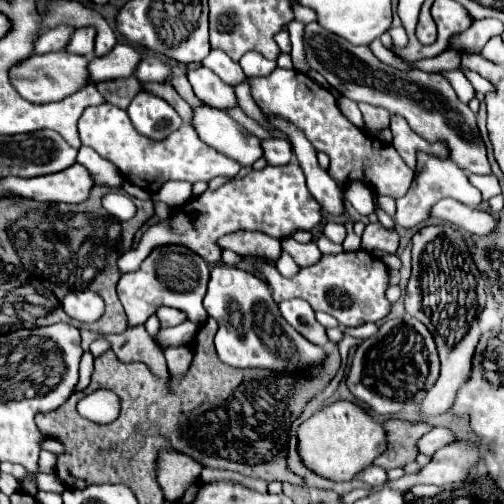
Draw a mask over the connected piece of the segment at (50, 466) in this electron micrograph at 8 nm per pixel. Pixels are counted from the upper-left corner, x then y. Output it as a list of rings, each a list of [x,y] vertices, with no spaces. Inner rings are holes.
[[[47,450],[41,452],[41,456],[39,456],[39,468],[41,468],[41,472],[51,474],[55,470],[55,462],[57,462],[57,454],[47,452]]]

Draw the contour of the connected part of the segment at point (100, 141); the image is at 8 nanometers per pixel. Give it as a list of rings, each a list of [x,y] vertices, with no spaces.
[[[101,104],[91,106],[83,112],[81,120],[81,142],[83,146],[95,148],[103,158],[111,160],[119,172],[123,172],[123,178],[141,186],[149,194],[159,192],[159,188],[169,180],[187,180],[197,182],[205,180],[209,182],[215,176],[237,176],[239,162],[231,160],[229,156],[215,152],[211,146],[201,142],[193,127],[183,124],[177,131],[167,136],[161,142],[149,140],[141,136],[125,110],[113,106],[113,104]]]

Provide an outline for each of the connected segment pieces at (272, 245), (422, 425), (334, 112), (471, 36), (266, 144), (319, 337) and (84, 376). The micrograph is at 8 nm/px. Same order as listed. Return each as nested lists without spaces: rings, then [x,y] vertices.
[[[239,230],[239,232],[221,237],[217,244],[222,248],[233,250],[241,256],[267,260],[271,264],[275,264],[281,256],[281,240],[271,238],[267,234],[261,234],[261,232]]]
[[[387,418],[385,420],[387,428],[387,450],[373,462],[379,464],[381,468],[397,468],[413,462],[419,454],[417,440],[425,436],[429,430],[435,426],[429,422],[409,422],[409,420],[397,420],[397,418]]]
[[[275,68],[269,76],[251,78],[251,92],[257,106],[263,112],[275,112],[277,116],[283,116],[285,120],[291,120],[291,124],[303,130],[307,140],[311,140],[311,144],[319,152],[325,152],[331,158],[329,174],[333,180],[345,182],[345,184],[361,180],[369,188],[377,190],[379,196],[399,198],[407,194],[413,180],[413,170],[401,160],[395,148],[387,146],[381,140],[369,138],[363,130],[351,124],[341,114],[335,96],[329,90],[315,84],[307,74],[297,70]]]
[[[483,18],[483,20],[473,20],[471,28],[464,32],[459,32],[451,36],[449,40],[449,50],[463,50],[463,52],[481,52],[483,46],[491,36],[503,34],[503,24],[495,18]]]
[[[271,138],[271,140],[263,140],[261,144],[263,144],[263,156],[271,166],[283,166],[293,158],[293,148],[287,140]]]
[[[293,298],[293,300],[285,300],[279,304],[279,310],[283,314],[283,318],[299,332],[303,334],[309,342],[317,344],[317,346],[325,346],[329,342],[325,328],[315,320],[313,310],[309,308],[309,304],[305,300]]]
[[[85,352],[81,358],[81,368],[79,368],[79,384],[75,390],[83,390],[89,380],[91,380],[91,372],[93,372],[93,354]]]

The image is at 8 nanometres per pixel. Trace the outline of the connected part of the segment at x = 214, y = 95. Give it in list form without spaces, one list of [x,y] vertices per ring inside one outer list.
[[[202,66],[187,74],[193,92],[201,102],[209,102],[209,106],[215,106],[219,110],[229,110],[237,106],[235,88],[225,84],[221,78],[210,69]]]

